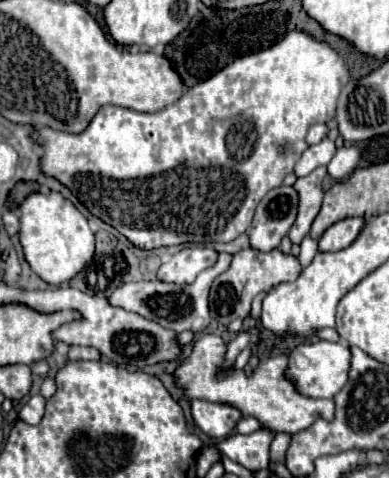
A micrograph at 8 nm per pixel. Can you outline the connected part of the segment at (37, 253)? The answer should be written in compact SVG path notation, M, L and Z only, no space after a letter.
M50 191L48 195L32 193L20 203L20 233L18 233L18 237L20 237L22 251L24 251L24 259L28 261L32 271L50 285L60 285L64 281L70 281L76 273L80 273L80 269L84 269L86 261L94 253L94 233L90 231L86 217L68 199L64 199L62 193L58 193L58 191Z

